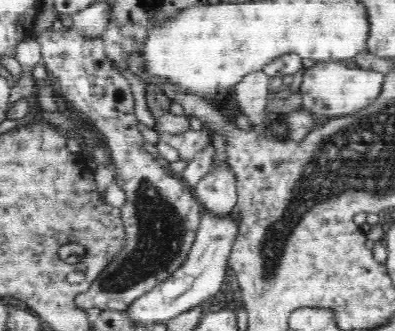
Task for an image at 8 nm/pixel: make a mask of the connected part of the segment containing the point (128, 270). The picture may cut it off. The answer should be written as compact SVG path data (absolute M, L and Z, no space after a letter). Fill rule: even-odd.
M73 28L63 33L48 29L43 33L33 35L34 42L40 46L41 64L44 65L52 77L58 79L60 96L72 103L76 111L82 112L84 117L94 123L94 127L102 132L114 167L114 180L116 185L124 192L124 203L119 212L128 234L127 247L104 269L99 278L73 300L76 307L85 311L99 308L102 311L123 312L130 302L140 295L144 295L153 287L159 286L165 279L175 273L188 259L191 247L195 242L196 232L199 228L201 205L194 198L193 190L184 184L184 179L172 173L167 167L162 167L155 157L146 150L146 139L142 136L141 123L136 120L135 101L131 85L122 75L118 74L112 64L105 59L104 47L100 39L86 40Z

